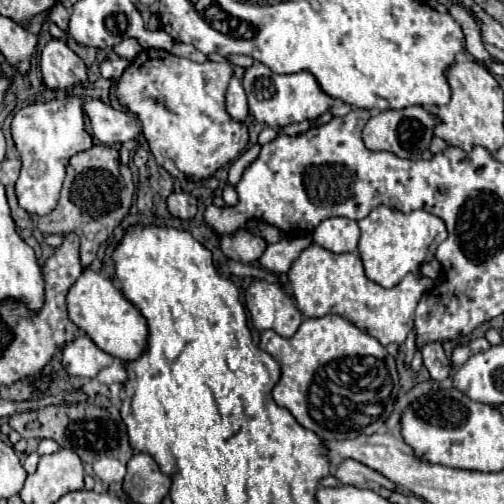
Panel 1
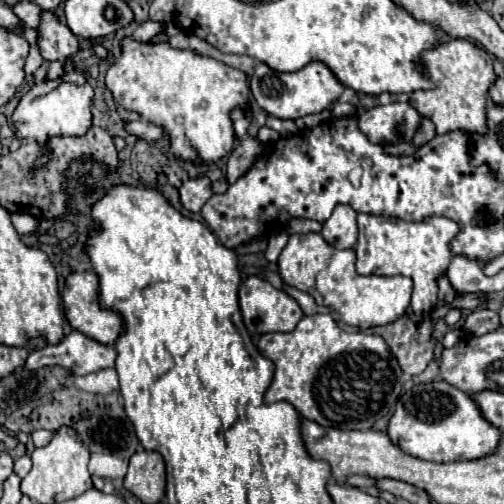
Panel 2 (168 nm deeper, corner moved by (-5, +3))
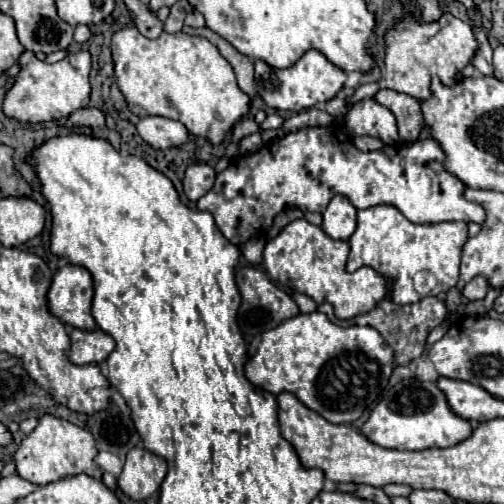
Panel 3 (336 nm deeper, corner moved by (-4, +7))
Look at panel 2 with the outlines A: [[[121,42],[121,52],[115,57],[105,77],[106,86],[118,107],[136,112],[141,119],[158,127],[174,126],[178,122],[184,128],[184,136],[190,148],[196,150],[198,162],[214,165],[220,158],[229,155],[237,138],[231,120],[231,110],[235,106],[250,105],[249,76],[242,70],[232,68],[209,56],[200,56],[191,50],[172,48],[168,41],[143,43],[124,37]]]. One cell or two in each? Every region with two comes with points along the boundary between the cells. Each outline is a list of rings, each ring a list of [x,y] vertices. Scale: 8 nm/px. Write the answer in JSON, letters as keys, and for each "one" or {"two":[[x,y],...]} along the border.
{"A":"one"}

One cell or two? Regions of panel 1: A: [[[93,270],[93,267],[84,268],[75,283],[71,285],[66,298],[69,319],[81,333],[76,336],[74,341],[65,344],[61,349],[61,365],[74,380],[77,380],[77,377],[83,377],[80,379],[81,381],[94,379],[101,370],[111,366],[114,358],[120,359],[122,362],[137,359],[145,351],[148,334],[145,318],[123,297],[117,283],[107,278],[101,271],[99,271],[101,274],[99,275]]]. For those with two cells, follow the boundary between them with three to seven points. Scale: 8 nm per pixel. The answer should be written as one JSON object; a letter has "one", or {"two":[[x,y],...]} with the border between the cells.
{"A":{"two":[[81,333],[85,333],[100,348],[114,357]]}}

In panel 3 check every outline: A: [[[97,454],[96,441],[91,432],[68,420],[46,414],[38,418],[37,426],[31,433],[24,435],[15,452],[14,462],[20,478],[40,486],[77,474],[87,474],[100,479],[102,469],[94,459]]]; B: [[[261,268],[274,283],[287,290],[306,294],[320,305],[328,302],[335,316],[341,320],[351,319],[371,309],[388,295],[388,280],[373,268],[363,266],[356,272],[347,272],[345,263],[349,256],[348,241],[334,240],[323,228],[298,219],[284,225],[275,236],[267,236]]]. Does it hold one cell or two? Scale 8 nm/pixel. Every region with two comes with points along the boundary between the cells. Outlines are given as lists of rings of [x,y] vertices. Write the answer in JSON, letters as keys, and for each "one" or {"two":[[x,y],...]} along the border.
{"A":"one","B":"one"}

